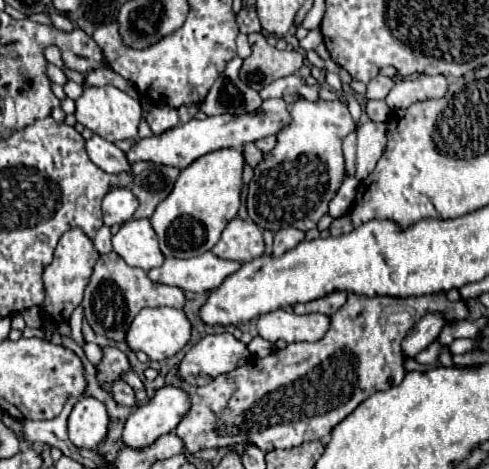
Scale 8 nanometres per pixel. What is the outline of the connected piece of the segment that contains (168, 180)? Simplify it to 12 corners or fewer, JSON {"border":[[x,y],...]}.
{"border":[[153,166],[137,174],[135,218],[149,218],[169,196],[179,170]]}

